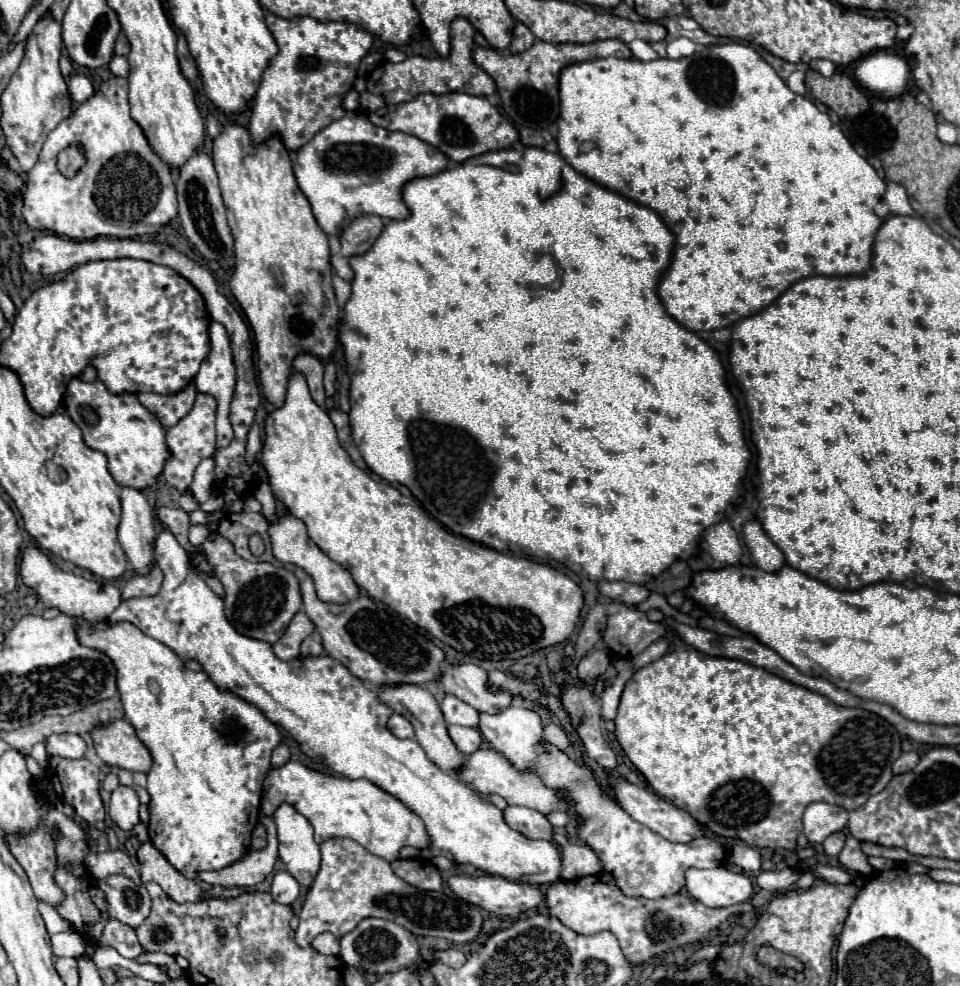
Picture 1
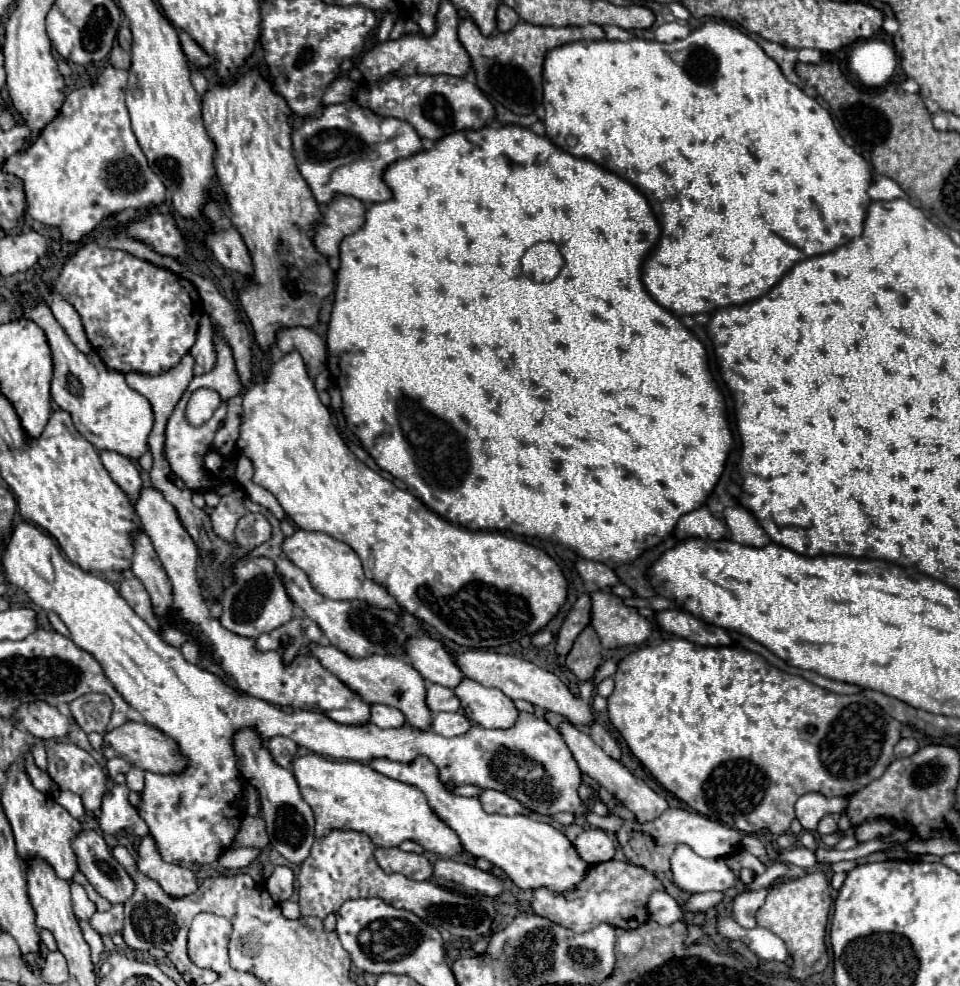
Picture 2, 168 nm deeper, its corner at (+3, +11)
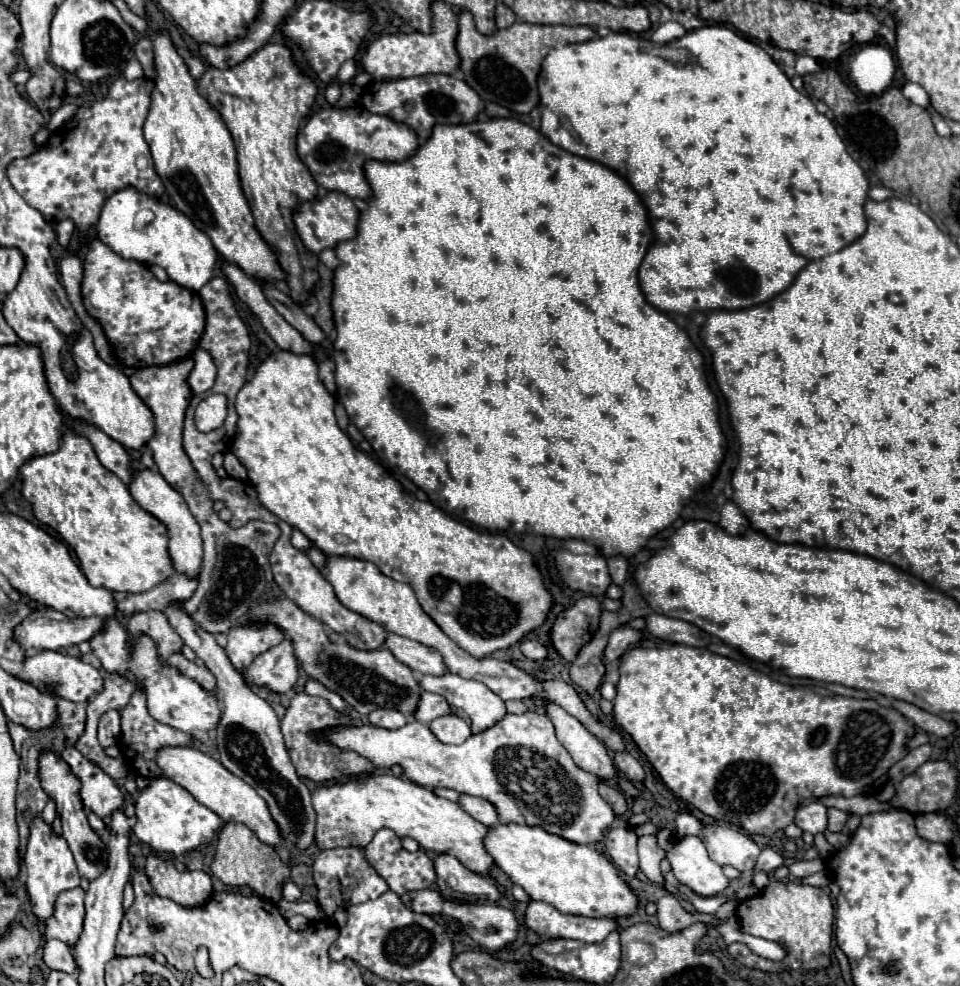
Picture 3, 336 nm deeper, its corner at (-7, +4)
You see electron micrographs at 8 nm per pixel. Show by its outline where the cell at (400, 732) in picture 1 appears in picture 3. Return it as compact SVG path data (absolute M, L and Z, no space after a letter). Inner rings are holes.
M379 708L379 710L375 710L375 712L369 714L369 722L373 726L387 728L387 730L397 730L397 728L405 726L407 720L409 718L405 714L401 714L399 710L383 710L383 708Z

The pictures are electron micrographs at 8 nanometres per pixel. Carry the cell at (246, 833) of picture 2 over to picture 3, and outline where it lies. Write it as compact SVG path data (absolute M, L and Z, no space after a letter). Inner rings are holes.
M229 822L223 826L217 842L217 852L215 852L215 862L211 864L211 870L217 878L221 878L229 886L249 886L253 888L259 896L279 902L281 900L281 890L283 890L283 880L289 878L289 868L281 862L277 856L275 848L261 842L253 830L249 830L245 824L235 824Z

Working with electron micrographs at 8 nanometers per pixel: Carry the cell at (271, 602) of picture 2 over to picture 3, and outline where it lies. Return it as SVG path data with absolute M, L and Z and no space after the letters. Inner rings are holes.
M251 622L227 632L225 652L237 670L245 670L255 656L277 646L285 634L273 622Z

